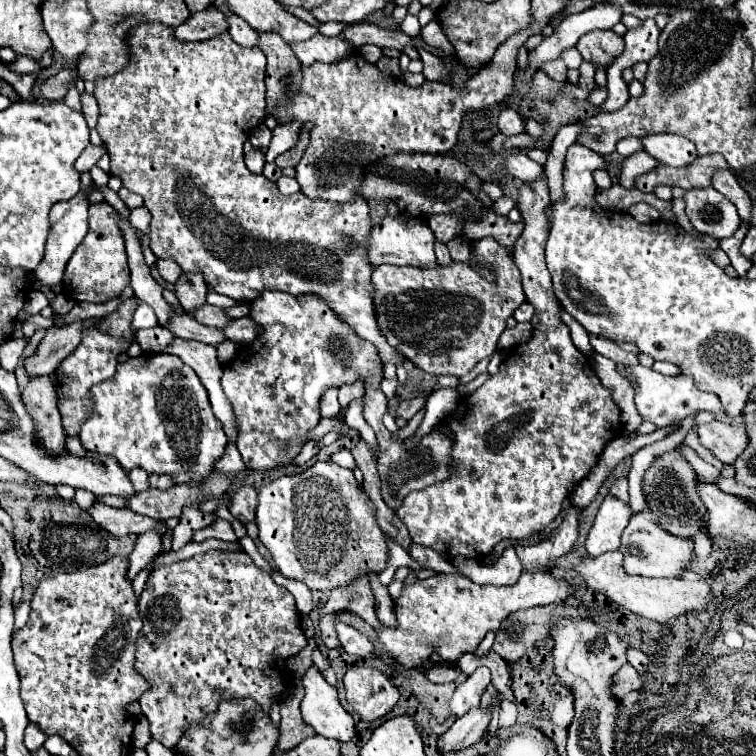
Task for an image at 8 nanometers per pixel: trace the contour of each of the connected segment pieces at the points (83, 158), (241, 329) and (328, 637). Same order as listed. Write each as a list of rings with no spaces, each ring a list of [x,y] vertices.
[[[88,146],[82,154],[80,154],[80,158],[76,160],[76,164],[74,164],[74,168],[82,174],[82,172],[88,172],[98,160],[100,160],[100,156],[104,154],[106,150],[104,148],[100,148],[100,146]]]
[[[248,316],[246,318],[238,318],[238,320],[232,320],[228,322],[224,328],[220,328],[224,338],[230,340],[230,342],[236,342],[236,344],[248,344],[256,338],[258,334],[258,328],[254,324],[254,320],[250,320]]]
[[[326,614],[320,618],[320,644],[326,648],[336,648],[338,646],[338,638],[336,638],[336,630],[334,630],[334,614]]]

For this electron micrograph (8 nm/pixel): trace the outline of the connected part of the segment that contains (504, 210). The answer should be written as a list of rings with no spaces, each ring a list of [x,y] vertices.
[[[504,194],[502,198],[498,198],[498,200],[494,202],[494,206],[492,206],[492,208],[494,208],[494,212],[498,212],[498,214],[506,216],[514,206],[516,206],[516,202],[514,202],[508,194]]]

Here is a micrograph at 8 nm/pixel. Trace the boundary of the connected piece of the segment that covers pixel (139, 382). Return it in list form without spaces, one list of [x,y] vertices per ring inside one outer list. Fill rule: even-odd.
[[[176,356],[128,358],[112,378],[92,386],[90,400],[92,410],[80,426],[80,442],[90,452],[114,454],[124,470],[142,468],[166,474],[176,484],[192,484],[204,482],[224,454],[226,434],[210,410],[206,390],[194,370]],[[158,400],[166,400],[166,424]]]

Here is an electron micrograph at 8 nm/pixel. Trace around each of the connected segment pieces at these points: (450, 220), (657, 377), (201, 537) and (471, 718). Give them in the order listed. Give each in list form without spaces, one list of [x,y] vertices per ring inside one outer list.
[[[434,214],[426,218],[426,224],[432,228],[436,238],[442,242],[452,240],[462,230],[462,218],[458,214]]]
[[[630,366],[626,368],[626,372],[632,376],[632,380],[636,382],[634,388],[634,398],[636,398],[636,410],[642,416],[642,420],[652,422],[654,426],[668,426],[674,422],[684,420],[686,416],[694,414],[694,412],[714,412],[718,416],[718,420],[726,422],[726,424],[736,424],[742,426],[742,418],[728,418],[722,414],[722,406],[718,402],[718,396],[712,392],[704,392],[698,390],[698,386],[694,386],[694,378],[686,378],[684,374],[678,376],[664,376],[652,368],[644,368],[644,366]]]
[[[216,520],[212,522],[208,528],[202,528],[194,534],[194,542],[204,542],[206,538],[218,538],[218,540],[228,540],[228,542],[236,542],[238,536],[234,534],[232,526],[226,520]]]
[[[492,704],[482,708],[478,706],[478,710],[470,710],[470,714],[464,714],[462,718],[456,718],[456,722],[450,726],[448,732],[444,732],[438,740],[438,748],[442,754],[450,752],[450,750],[458,750],[458,748],[466,748],[474,742],[478,742],[482,738],[482,734],[486,732],[488,724],[490,724],[490,714],[492,714]]]

